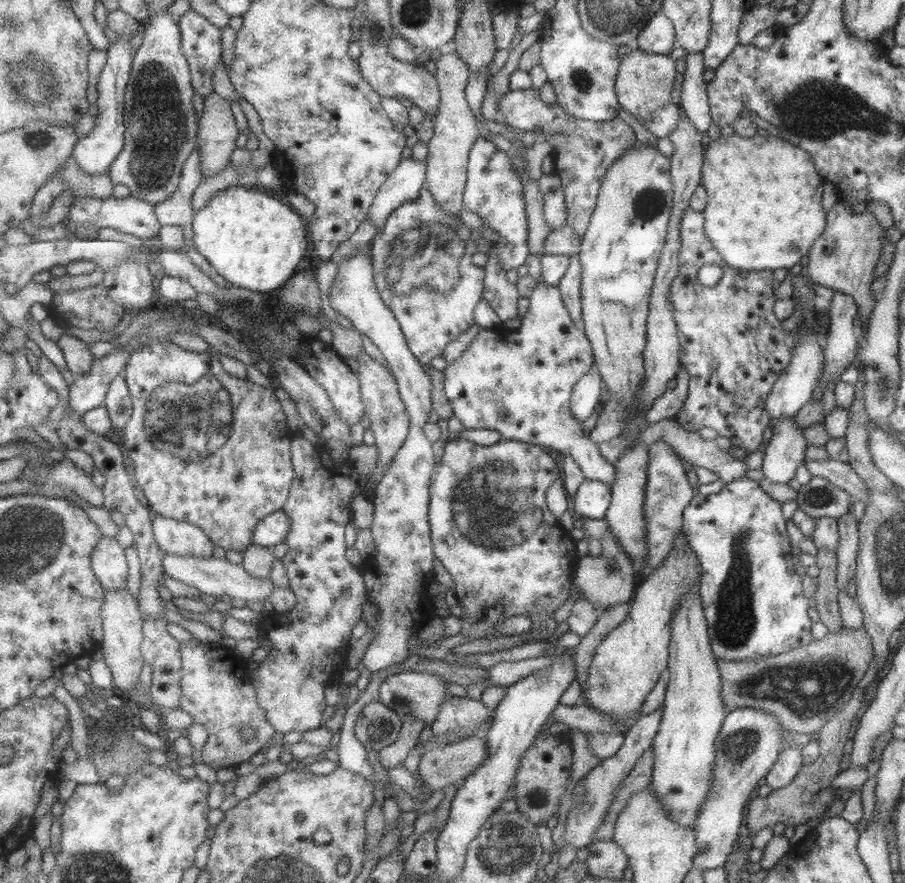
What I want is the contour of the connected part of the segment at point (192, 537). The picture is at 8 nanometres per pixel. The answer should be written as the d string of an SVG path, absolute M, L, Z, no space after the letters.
M159 514L153 515L152 521L155 538L164 554L191 556L199 559L213 557L216 544L204 528Z

